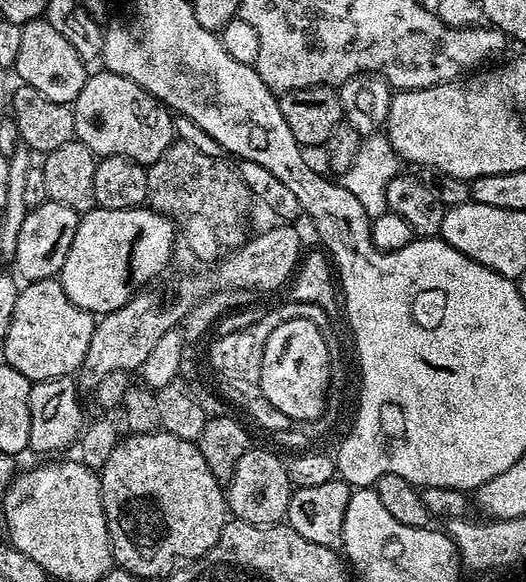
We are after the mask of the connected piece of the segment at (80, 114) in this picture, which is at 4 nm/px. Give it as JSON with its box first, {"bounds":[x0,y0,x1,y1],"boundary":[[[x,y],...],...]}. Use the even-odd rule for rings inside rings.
{"bounds":[71,72,175,168],"boundary":[[[100,72],[86,77],[79,96],[71,104],[75,116],[76,141],[87,144],[91,152],[101,158],[129,158],[148,168],[163,156],[165,149],[175,141],[174,115],[168,106],[118,74]]]}

